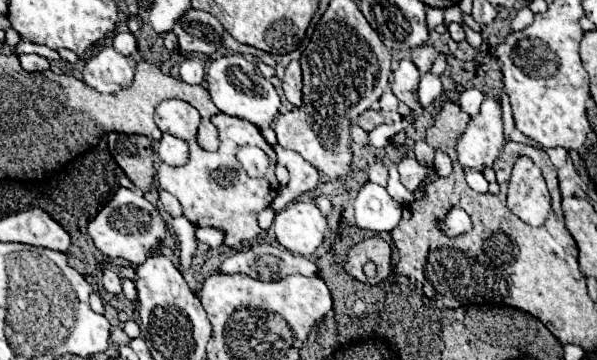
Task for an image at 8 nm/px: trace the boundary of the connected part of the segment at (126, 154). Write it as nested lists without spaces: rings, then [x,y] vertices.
[[[109,133],[107,145],[133,185],[147,193],[155,181],[155,153],[151,149],[151,139],[143,135]]]

